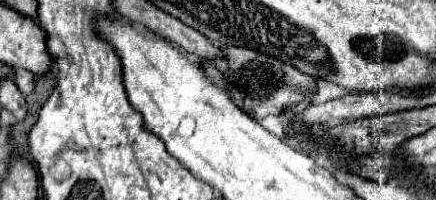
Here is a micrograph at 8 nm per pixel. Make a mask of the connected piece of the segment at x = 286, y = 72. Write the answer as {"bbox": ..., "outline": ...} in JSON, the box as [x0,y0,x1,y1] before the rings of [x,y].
{"bbox":[222,47,318,119],"outline":[[[224,47],[222,61],[230,67],[230,83],[238,85],[238,95],[244,99],[244,111],[254,115],[256,119],[264,119],[270,113],[282,113],[286,107],[298,103],[312,103],[314,95],[318,93],[316,79],[300,73],[294,65],[288,65],[276,57],[262,55],[258,51],[246,47]]]}

